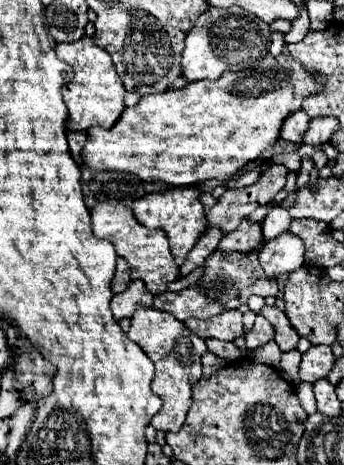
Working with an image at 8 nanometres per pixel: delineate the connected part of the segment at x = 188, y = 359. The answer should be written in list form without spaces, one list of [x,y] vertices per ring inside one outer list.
[[[137,306],[131,328],[127,332],[129,340],[141,346],[141,350],[151,358],[155,364],[155,378],[153,378],[153,392],[163,400],[163,410],[157,412],[151,420],[151,426],[155,430],[163,432],[177,432],[187,416],[187,410],[191,406],[191,386],[203,376],[201,372],[201,356],[207,352],[205,340],[197,338],[193,332],[187,330],[187,326],[179,320],[175,320],[171,314],[165,314],[161,310]]]

